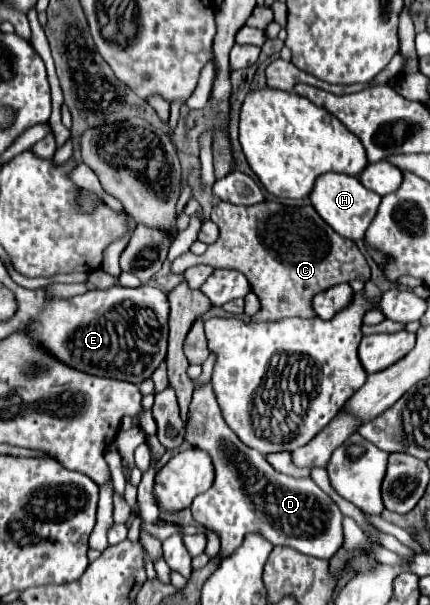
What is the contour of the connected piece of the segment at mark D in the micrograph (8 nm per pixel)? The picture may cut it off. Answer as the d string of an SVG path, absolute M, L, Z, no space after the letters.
M212 385L194 391L186 421L186 441L206 451L214 465L212 487L194 499L190 509L202 527L220 537L222 559L230 557L248 533L260 533L272 545L286 545L316 559L330 559L342 547L344 515L332 497L310 477L296 479L274 471L262 453L246 447L222 421Z

